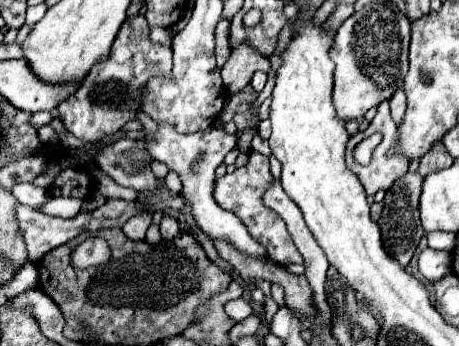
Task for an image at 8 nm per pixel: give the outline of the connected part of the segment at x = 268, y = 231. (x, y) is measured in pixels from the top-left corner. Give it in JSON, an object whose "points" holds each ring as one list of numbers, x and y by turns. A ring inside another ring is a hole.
{"points":[[251,151,249,153,249,161,247,165,235,169,233,173,227,173,225,177,221,179,215,179,215,201,235,213,243,225,247,227,249,235,259,241,267,251,269,251,269,257,279,263,279,265,287,265,287,263,303,263,303,257,301,253,297,251,295,243,291,241,291,235,287,233,287,227,285,227,285,221,269,207,263,205,263,195,265,195,265,189,271,185,273,181,273,175,269,171,269,157,257,153,257,151]]}

